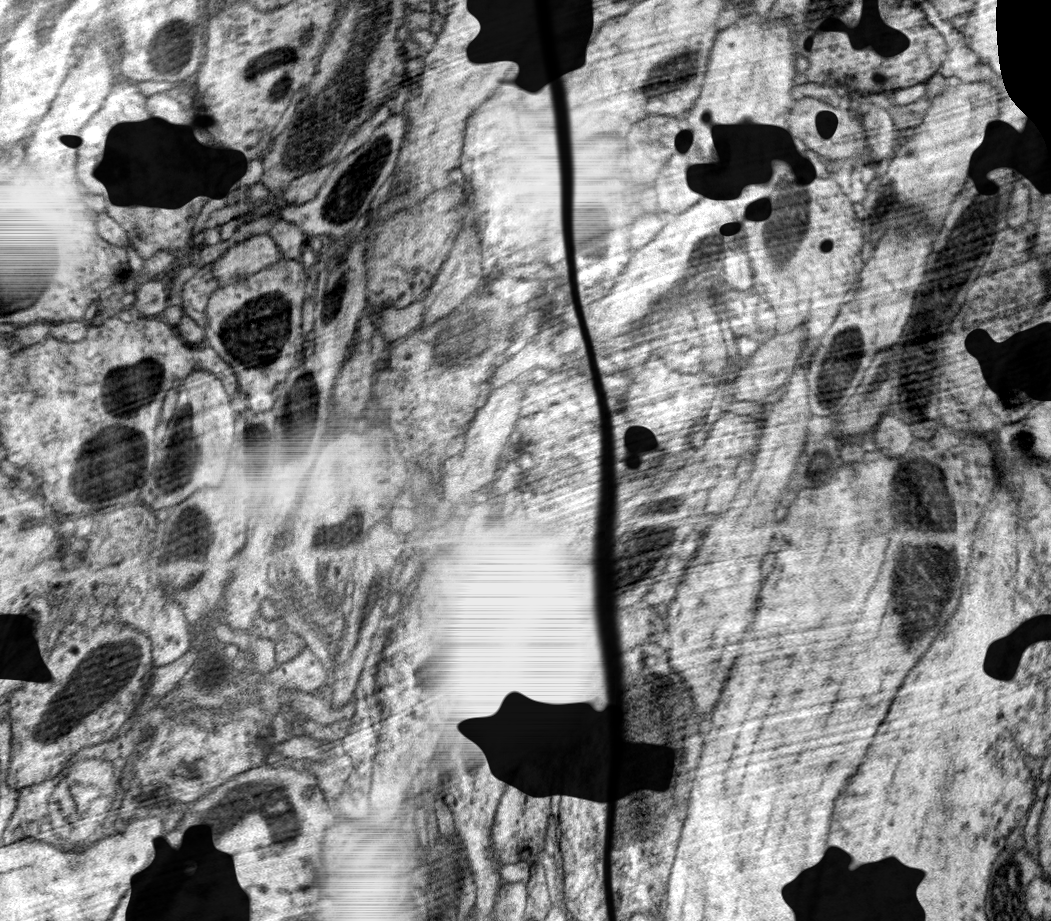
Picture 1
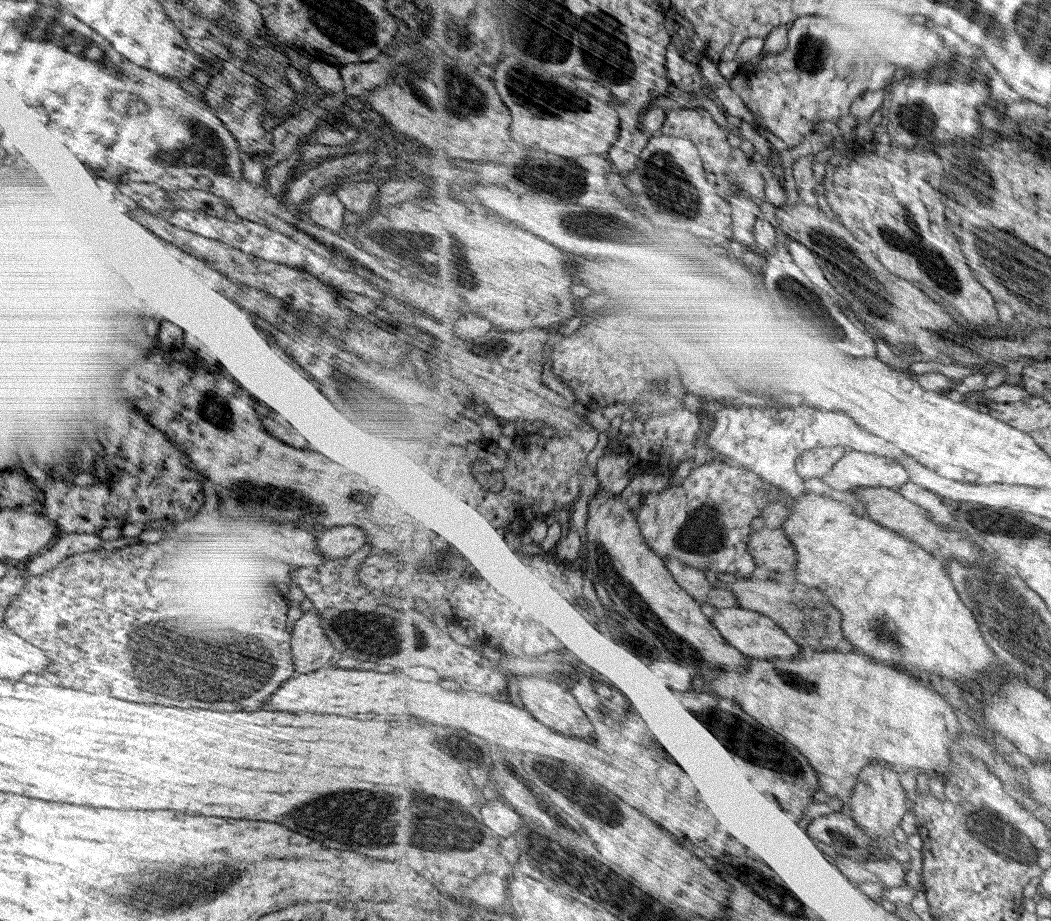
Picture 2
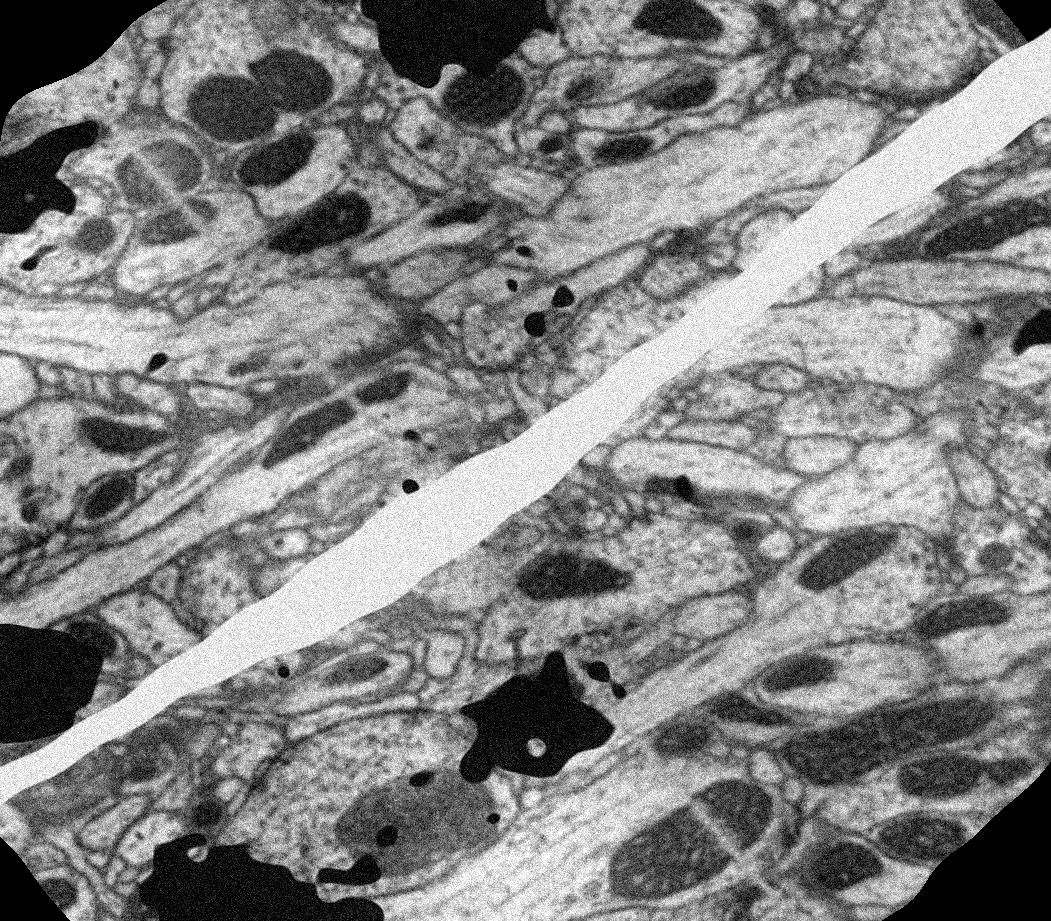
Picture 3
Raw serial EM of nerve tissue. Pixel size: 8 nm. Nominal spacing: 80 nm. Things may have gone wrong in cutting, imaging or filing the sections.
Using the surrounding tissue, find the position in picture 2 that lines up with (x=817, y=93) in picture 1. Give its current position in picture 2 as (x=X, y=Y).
(x=916, y=816)

